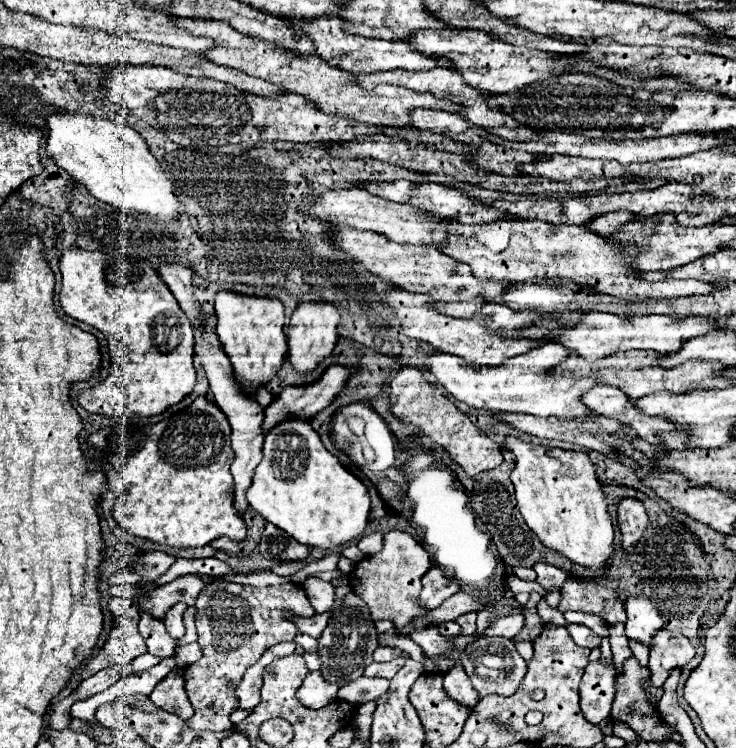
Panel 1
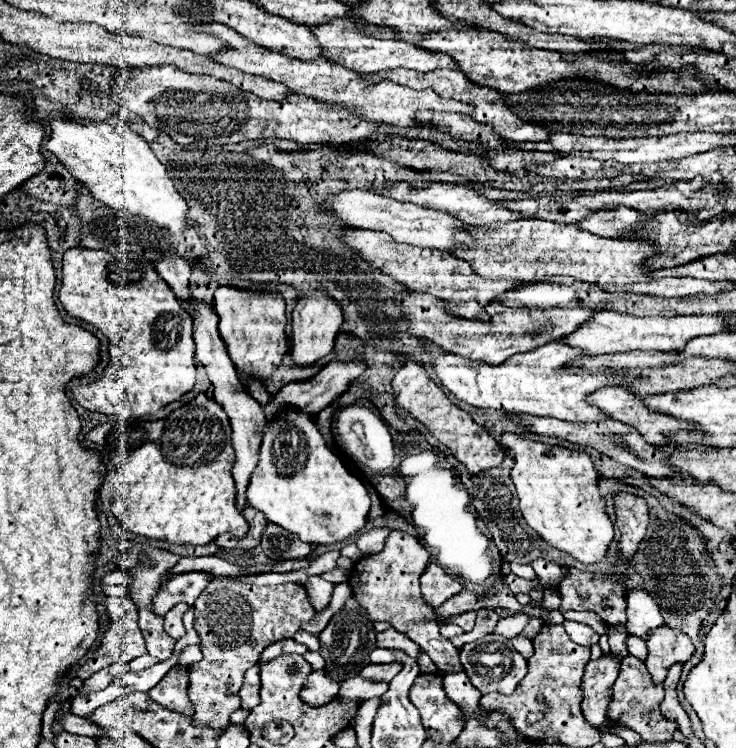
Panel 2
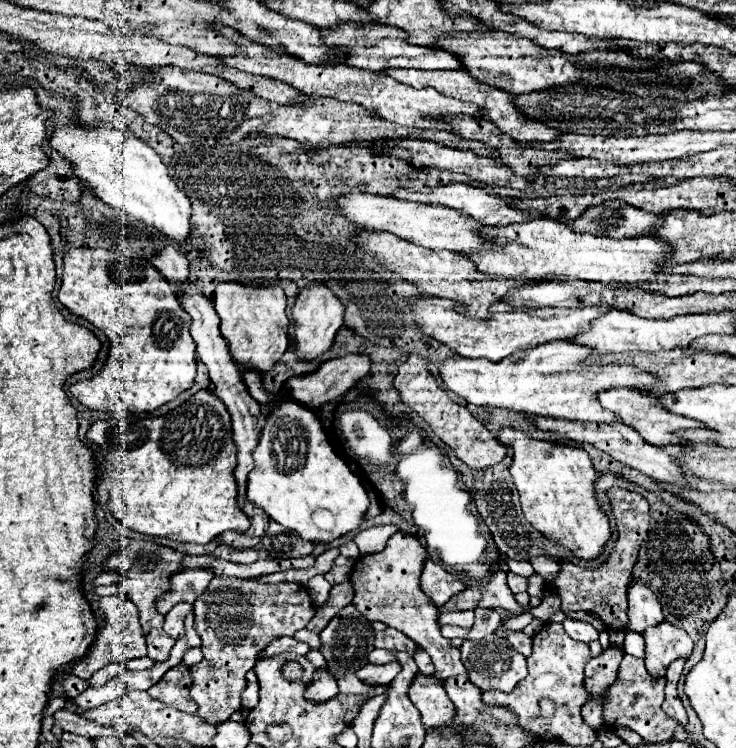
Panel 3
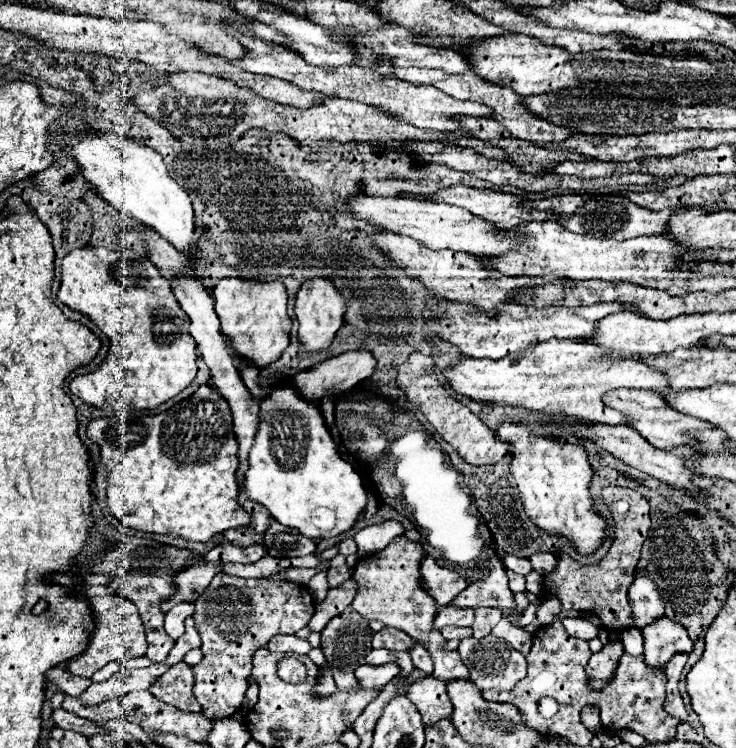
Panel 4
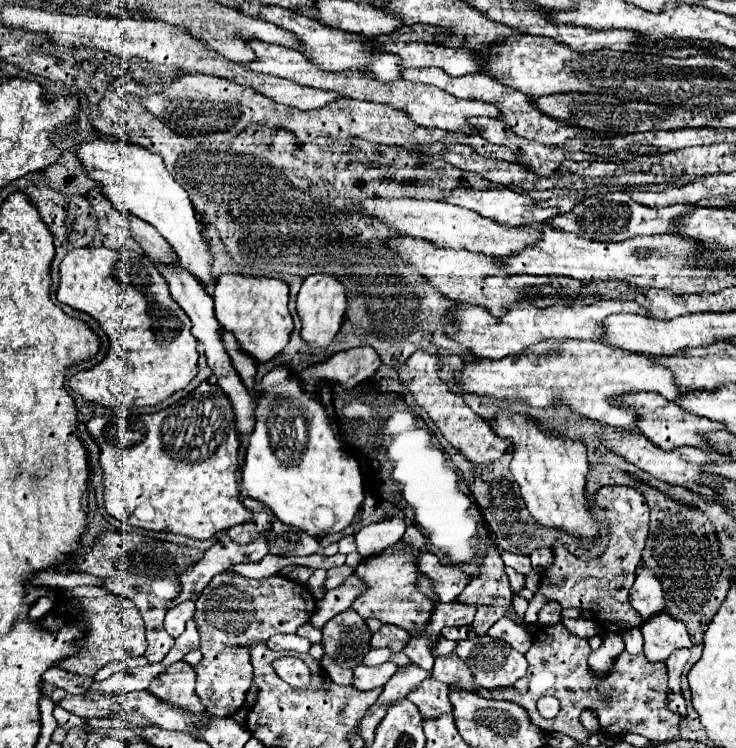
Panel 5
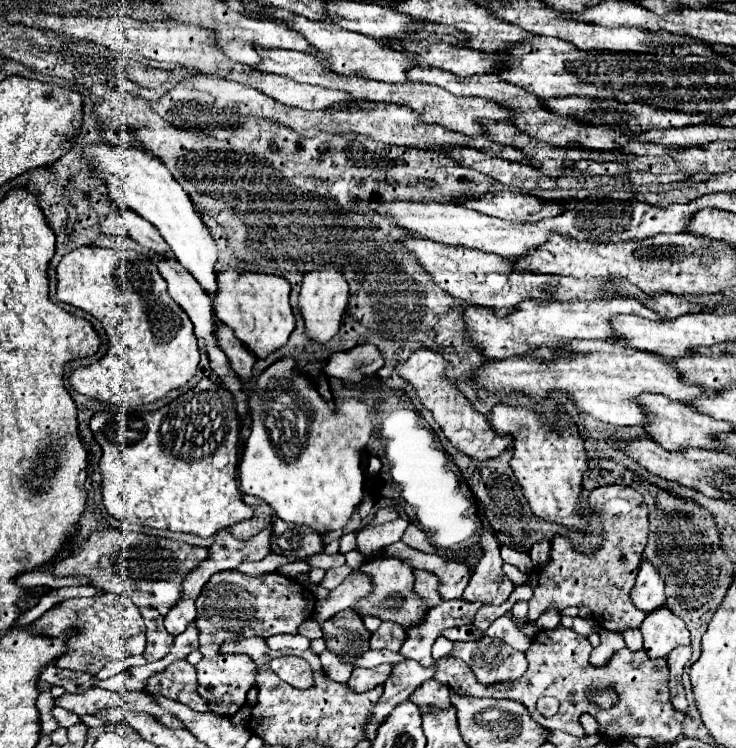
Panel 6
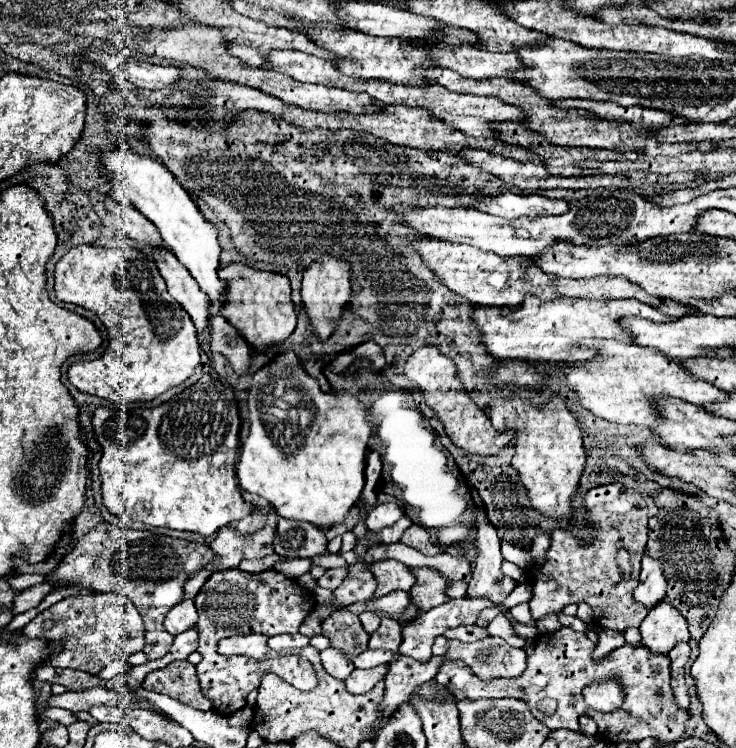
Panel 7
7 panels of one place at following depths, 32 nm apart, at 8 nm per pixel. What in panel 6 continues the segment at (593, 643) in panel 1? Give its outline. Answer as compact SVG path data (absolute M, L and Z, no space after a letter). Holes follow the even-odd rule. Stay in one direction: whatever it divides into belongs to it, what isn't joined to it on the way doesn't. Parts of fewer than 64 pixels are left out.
M560 616L560 624L566 628L572 628L574 632L588 636L592 632L596 632L596 622L594 620L582 620L582 618L570 618L570 616Z

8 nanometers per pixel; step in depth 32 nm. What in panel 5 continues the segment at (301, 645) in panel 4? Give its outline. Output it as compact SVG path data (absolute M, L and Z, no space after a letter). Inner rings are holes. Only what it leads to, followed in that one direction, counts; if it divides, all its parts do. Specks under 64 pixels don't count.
M276 634L272 636L266 646L270 650L296 650L296 652L308 652L310 650L310 640L302 638L298 634Z

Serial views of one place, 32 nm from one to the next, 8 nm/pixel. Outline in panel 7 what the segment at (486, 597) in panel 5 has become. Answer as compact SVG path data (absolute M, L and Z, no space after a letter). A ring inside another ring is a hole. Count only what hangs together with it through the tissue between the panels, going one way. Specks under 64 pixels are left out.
M474 504L472 516L476 522L476 562L472 572L472 584L468 586L468 596L486 596L498 604L514 590L518 584L510 576L504 576L500 570L502 552L500 552L500 538L496 526L488 520L486 508L482 504Z

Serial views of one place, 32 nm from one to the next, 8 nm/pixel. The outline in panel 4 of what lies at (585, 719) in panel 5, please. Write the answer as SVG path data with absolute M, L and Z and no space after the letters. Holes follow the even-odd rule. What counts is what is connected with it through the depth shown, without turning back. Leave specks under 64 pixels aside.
M584 708L584 712L582 712L582 722L586 724L586 728L590 730L590 732L598 732L602 726L600 726L600 716L598 716L598 712L596 712L596 708Z

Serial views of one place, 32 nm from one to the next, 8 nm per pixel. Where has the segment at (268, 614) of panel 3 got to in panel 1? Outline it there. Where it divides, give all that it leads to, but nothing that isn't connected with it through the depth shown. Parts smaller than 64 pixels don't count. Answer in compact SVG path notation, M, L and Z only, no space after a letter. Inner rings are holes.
M214 580L200 592L200 596L196 600L196 630L198 630L198 640L200 640L200 648L202 648L204 656L202 656L202 660L190 664L184 674L186 676L186 692L196 710L194 716L188 720L192 724L192 728L214 730L214 732L232 728L230 714L238 708L234 690L238 688L244 672L252 664L256 664L258 658L264 654L264 650L270 648L274 642L288 642L288 640L294 640L294 636L298 634L298 626L292 624L292 620L286 618L284 612L306 614L306 616L314 614L314 608L310 606L308 596L302 586L288 582L288 584L280 584L280 586L256 588L256 586L242 586L242 584L228 582L228 580Z

